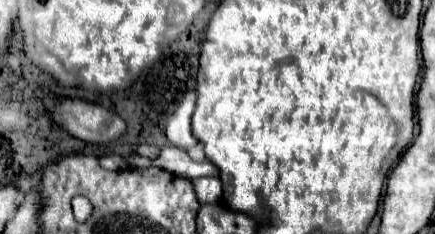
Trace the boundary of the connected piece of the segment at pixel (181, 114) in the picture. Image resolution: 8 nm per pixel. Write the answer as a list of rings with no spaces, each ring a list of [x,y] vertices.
[[[195,92],[185,94],[181,106],[173,112],[173,116],[167,122],[167,138],[173,146],[187,150],[189,146],[197,144],[197,138],[191,130],[191,116],[195,110]]]

